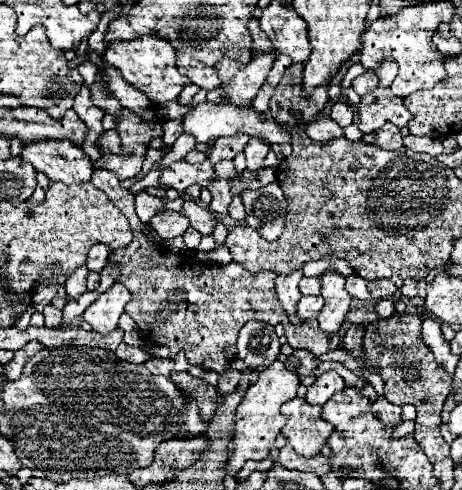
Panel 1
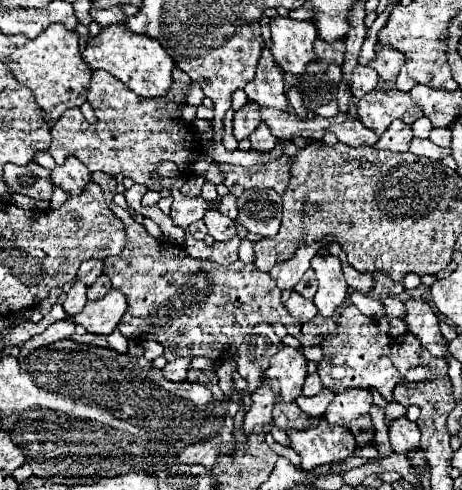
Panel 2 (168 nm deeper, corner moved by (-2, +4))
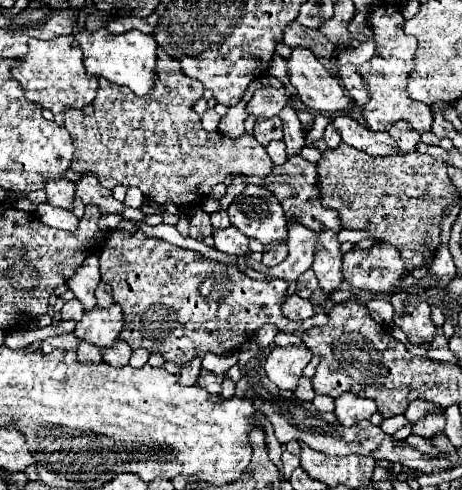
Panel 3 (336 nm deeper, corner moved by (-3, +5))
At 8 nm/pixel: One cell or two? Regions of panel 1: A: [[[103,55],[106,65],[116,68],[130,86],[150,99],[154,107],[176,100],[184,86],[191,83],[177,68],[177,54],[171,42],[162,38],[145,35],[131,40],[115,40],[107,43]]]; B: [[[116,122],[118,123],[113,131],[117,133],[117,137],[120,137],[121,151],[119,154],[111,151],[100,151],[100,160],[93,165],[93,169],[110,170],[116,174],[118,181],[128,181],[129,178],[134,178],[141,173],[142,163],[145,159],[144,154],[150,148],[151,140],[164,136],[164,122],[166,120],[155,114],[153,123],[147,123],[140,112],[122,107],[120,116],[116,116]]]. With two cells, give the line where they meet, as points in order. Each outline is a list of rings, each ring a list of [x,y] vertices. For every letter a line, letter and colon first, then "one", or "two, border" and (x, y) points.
A: one
B: one

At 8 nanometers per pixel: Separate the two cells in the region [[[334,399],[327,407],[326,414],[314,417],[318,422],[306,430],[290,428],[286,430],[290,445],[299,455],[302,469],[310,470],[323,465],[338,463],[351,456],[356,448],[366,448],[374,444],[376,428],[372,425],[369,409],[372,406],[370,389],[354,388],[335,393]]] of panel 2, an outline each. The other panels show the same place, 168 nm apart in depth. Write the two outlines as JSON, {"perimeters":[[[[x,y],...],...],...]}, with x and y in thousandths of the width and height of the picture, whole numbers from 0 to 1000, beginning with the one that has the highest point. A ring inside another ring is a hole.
{"perimeters":[[[[766,792],[725,804],[706,845],[699,847],[701,853],[712,865],[753,871],[768,894],[773,914],[805,910],[814,873],[797,845],[807,824],[801,794]]],[[[701,849],[680,851],[680,857],[688,865],[662,878],[619,878],[626,910],[645,924],[652,955],[671,959],[758,933],[773,910],[753,871],[712,865]]]]}

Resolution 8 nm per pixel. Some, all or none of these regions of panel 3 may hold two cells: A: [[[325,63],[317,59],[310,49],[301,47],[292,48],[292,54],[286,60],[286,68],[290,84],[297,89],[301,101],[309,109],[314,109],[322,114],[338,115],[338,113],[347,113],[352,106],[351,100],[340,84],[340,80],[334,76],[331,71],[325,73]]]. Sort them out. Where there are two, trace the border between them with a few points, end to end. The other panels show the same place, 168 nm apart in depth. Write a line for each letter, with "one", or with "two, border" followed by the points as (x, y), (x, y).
A: one

